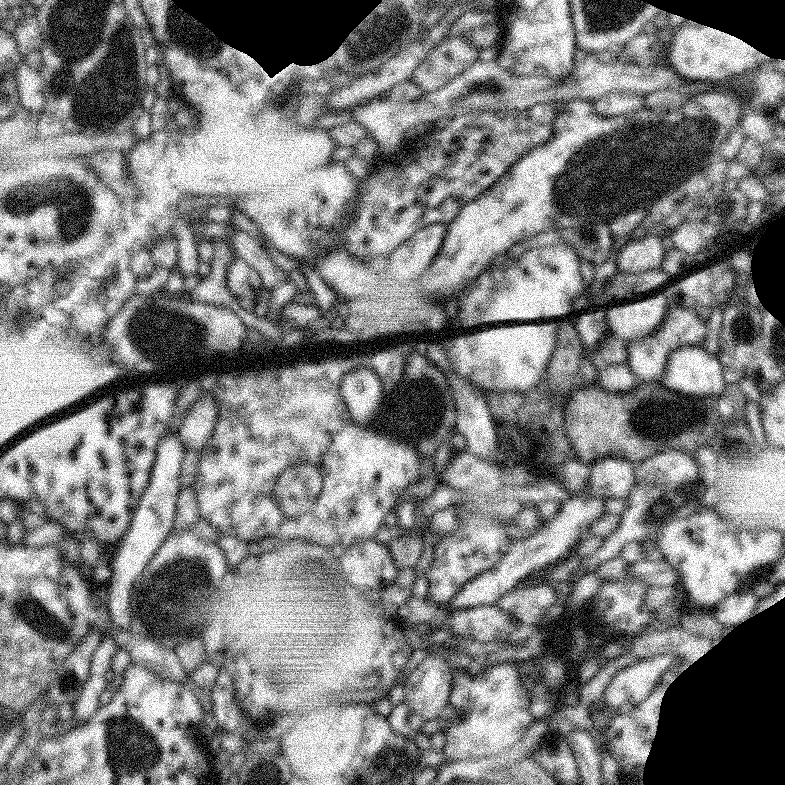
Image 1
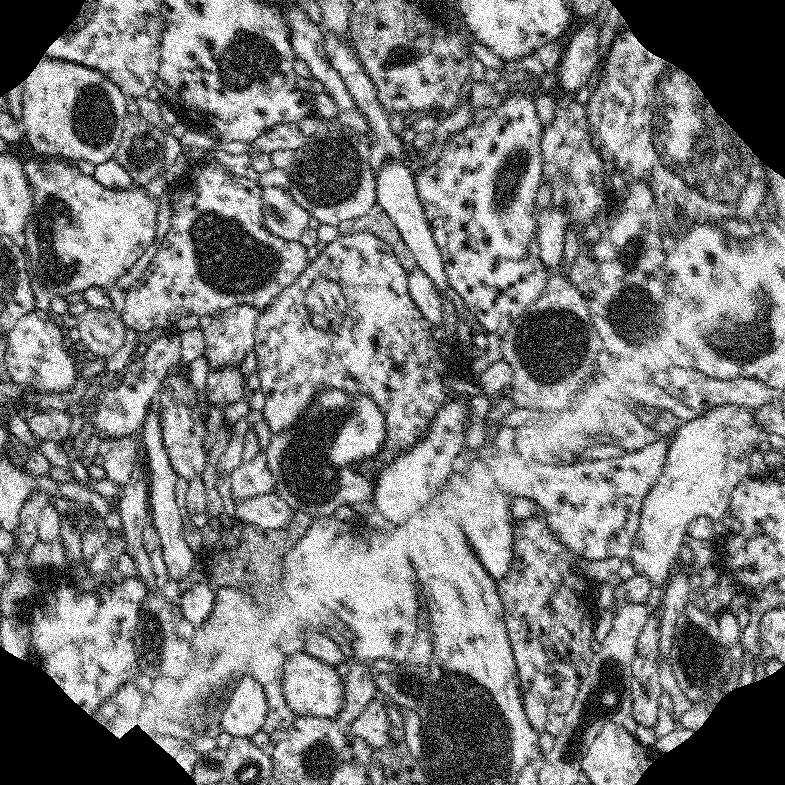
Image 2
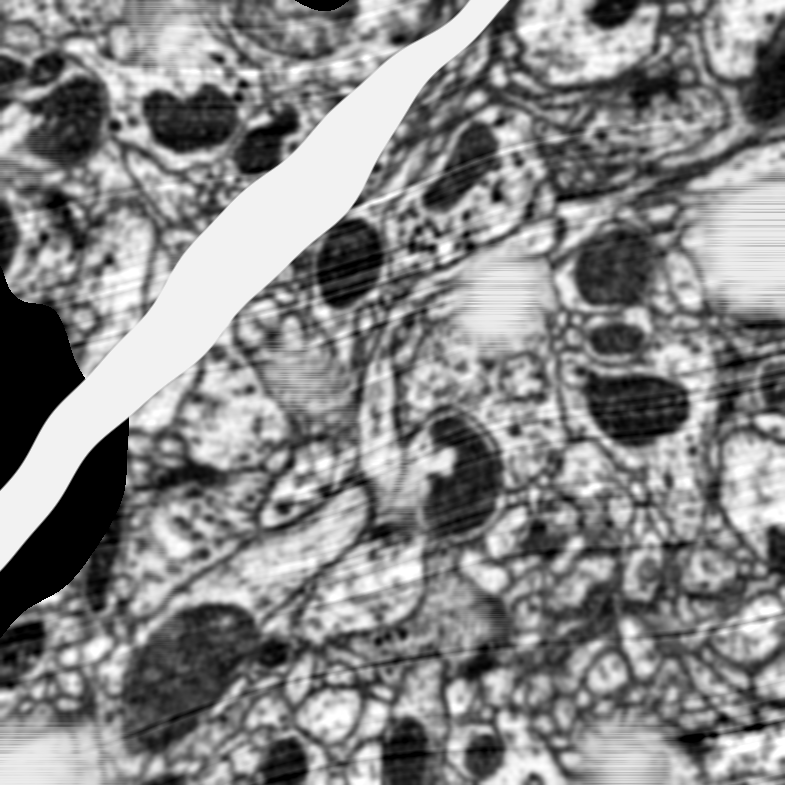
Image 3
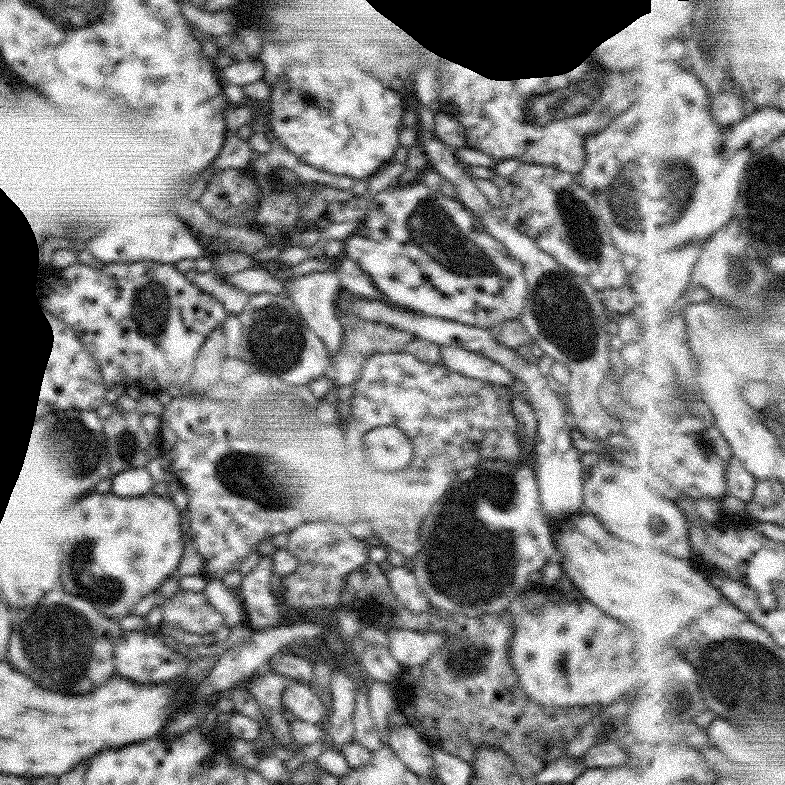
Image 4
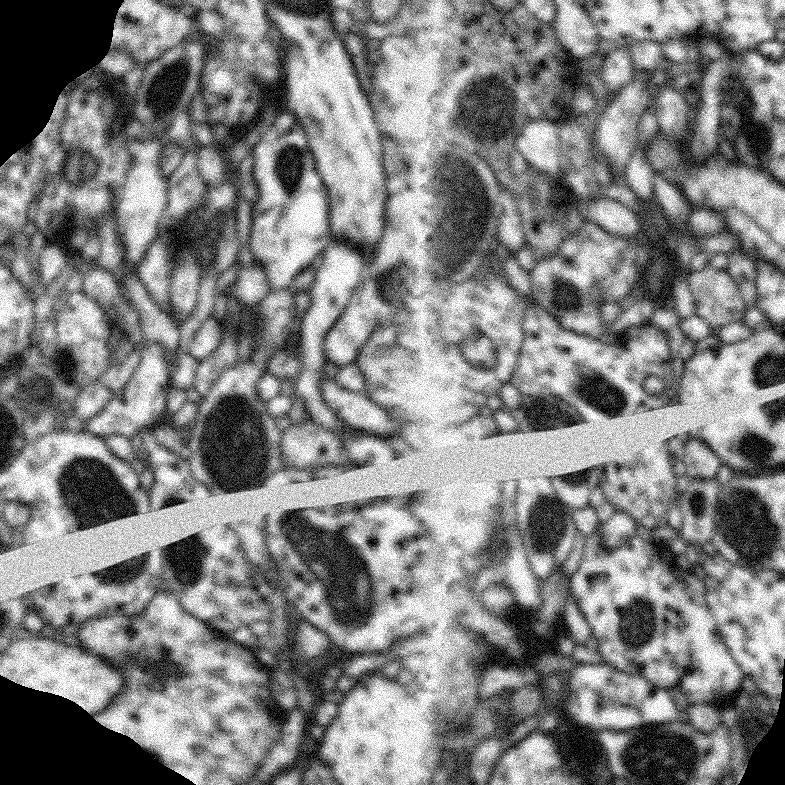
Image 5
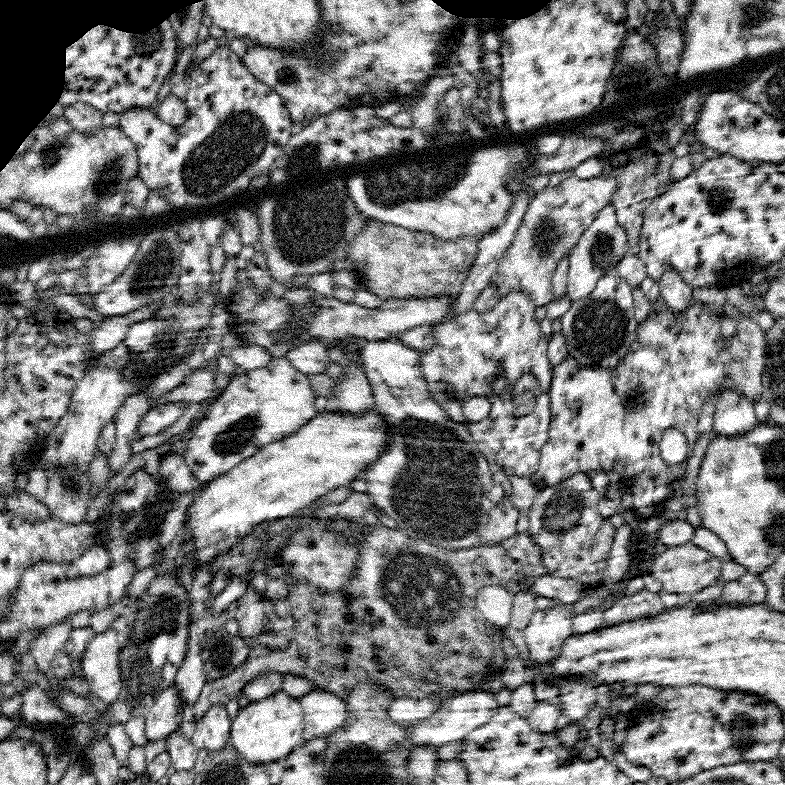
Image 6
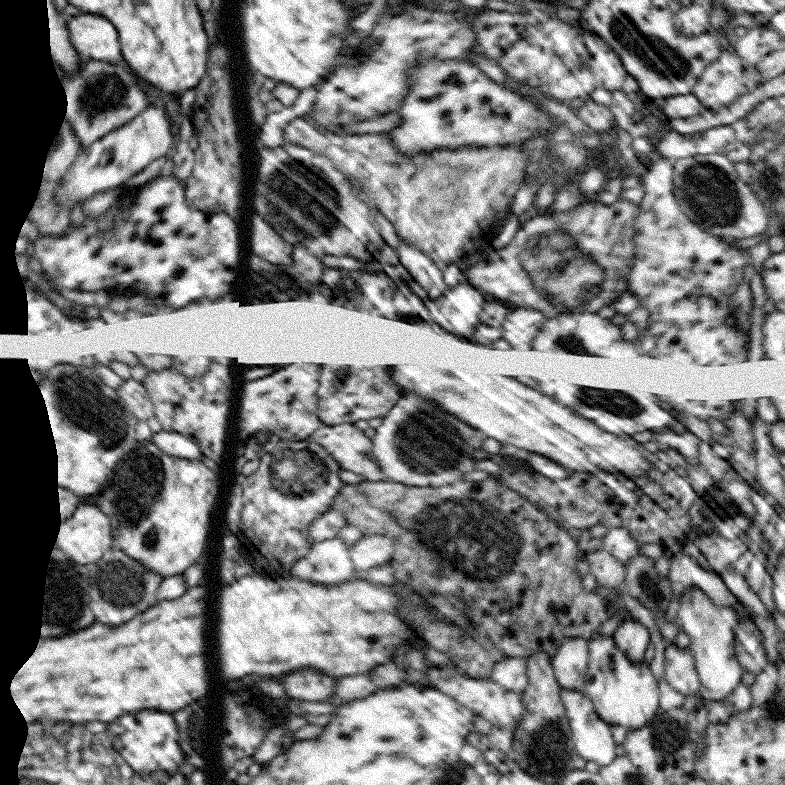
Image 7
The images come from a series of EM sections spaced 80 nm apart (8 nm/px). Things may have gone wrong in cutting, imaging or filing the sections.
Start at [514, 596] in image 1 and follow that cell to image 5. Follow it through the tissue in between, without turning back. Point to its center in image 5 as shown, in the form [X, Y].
[670, 108]

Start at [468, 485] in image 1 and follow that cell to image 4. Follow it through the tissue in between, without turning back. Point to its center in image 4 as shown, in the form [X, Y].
[404, 583]

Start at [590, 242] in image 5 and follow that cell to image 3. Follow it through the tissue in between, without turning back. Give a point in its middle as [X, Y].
[587, 471]

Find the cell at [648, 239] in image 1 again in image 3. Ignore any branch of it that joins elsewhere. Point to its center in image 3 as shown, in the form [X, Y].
[268, 710]

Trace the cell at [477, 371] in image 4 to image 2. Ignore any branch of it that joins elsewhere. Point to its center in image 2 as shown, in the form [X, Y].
[423, 295]

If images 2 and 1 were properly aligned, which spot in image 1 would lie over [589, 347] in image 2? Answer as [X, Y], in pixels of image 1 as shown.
[149, 299]

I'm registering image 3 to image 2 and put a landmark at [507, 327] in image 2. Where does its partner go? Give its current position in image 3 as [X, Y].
[386, 266]

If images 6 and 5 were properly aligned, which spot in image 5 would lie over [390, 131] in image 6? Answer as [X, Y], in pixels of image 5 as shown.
[248, 614]

